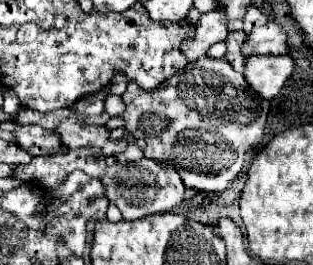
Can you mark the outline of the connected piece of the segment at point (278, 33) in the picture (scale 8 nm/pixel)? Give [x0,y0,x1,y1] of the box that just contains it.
[243,22,289,56]

